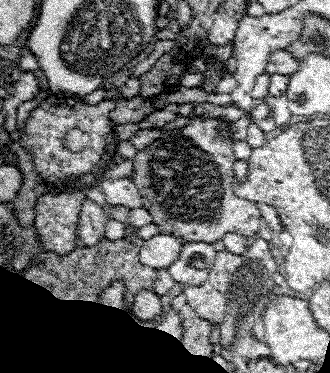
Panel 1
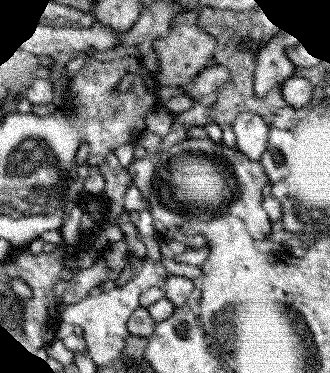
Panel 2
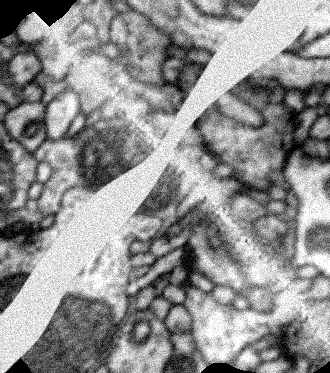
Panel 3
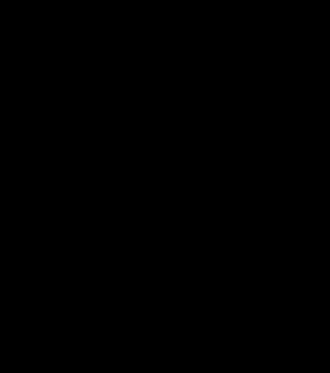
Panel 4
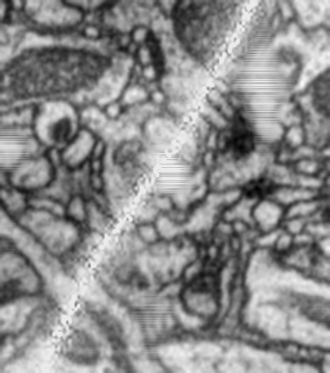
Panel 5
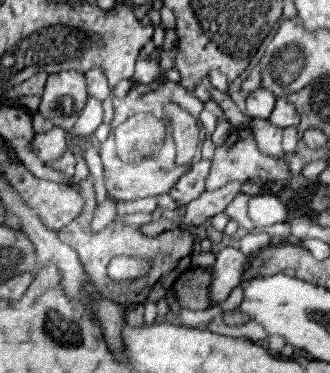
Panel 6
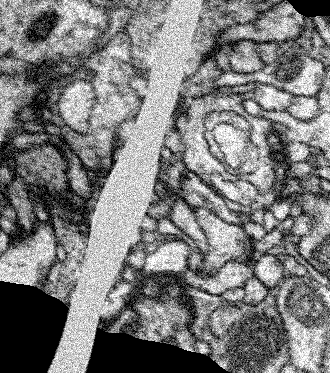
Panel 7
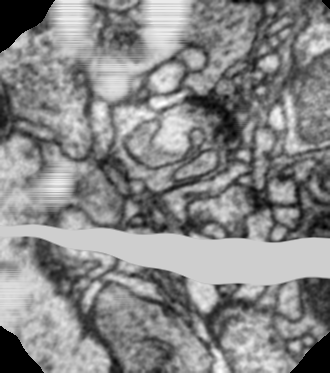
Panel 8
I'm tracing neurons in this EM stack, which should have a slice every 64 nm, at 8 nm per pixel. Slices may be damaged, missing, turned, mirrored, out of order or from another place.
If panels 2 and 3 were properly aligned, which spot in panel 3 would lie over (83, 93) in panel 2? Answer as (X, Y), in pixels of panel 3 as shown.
(276, 119)

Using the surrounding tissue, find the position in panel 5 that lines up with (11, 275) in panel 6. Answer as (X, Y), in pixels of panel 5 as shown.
(11, 305)

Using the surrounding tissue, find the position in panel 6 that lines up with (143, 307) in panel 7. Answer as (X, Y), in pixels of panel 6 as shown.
(316, 215)

